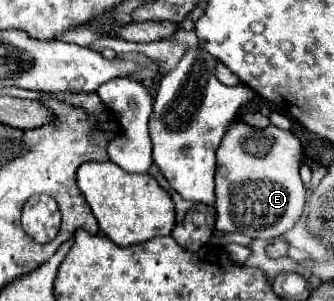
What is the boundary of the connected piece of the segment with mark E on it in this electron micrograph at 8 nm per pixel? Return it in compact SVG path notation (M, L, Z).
M243 121L229 123L225 139L217 149L217 173L215 173L215 211L217 211L217 231L237 231L251 239L273 239L289 231L301 217L305 205L305 185L299 177L299 167L303 159L301 141L291 133L269 125L265 129L255 129Z

